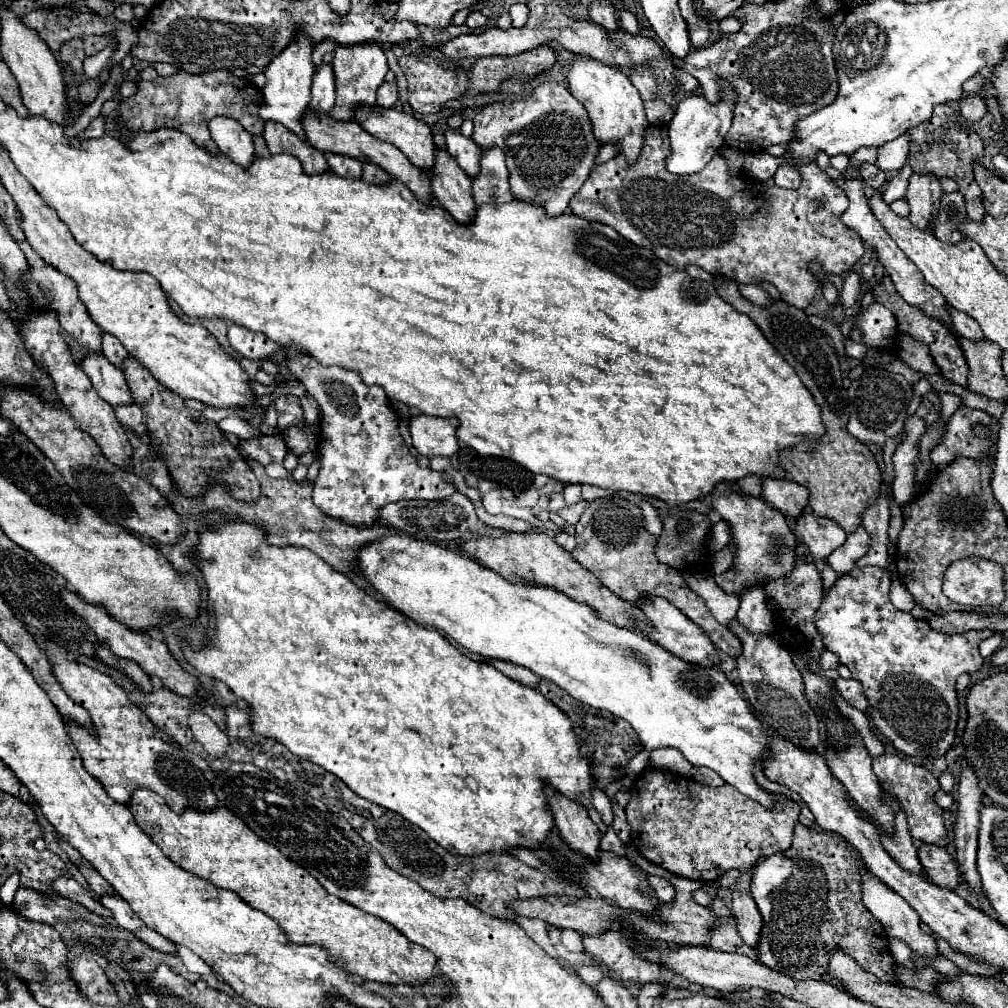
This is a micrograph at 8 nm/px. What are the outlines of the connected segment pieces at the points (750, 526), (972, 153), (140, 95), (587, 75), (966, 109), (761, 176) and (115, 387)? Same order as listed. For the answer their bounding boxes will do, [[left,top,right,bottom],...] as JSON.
[[711,481,795,593],[909,105,985,221],[117,71,263,153],[567,59,649,163],[959,95,987,125],[745,151,792,181],[81,353,133,405]]

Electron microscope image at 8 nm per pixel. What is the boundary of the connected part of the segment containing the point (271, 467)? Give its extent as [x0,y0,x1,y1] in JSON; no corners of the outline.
[265,463,291,479]

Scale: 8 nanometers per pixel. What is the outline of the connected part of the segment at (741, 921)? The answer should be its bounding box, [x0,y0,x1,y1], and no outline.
[733,889,763,949]

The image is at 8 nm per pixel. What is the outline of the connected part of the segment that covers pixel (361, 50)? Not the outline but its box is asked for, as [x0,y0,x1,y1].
[331,43,389,121]

